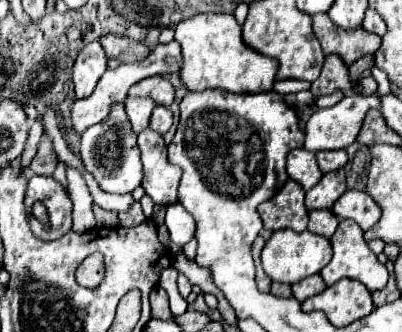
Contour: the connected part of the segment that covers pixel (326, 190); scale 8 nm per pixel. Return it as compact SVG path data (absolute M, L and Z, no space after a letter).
M344 169L326 173L318 185L306 191L306 207L308 209L328 209L334 201L346 191L346 175Z

